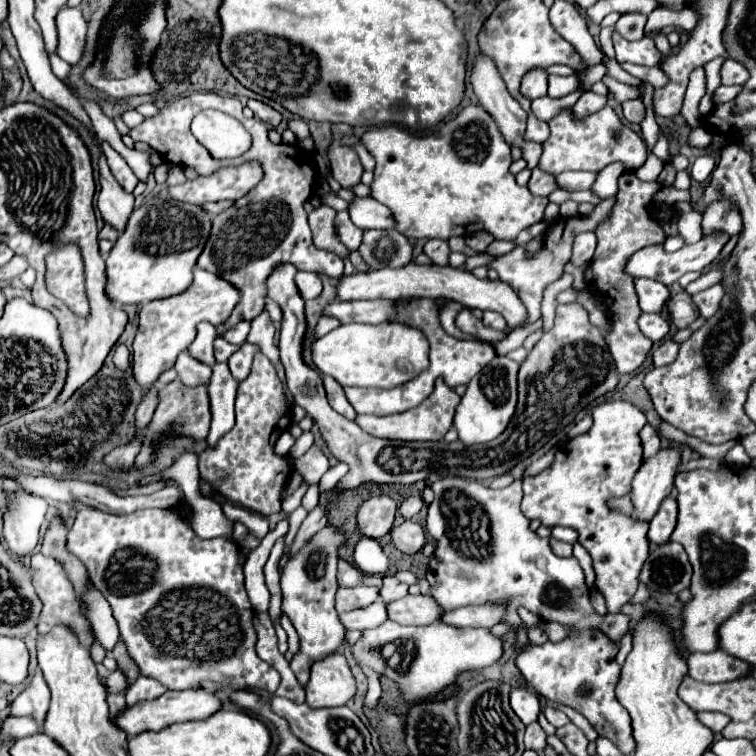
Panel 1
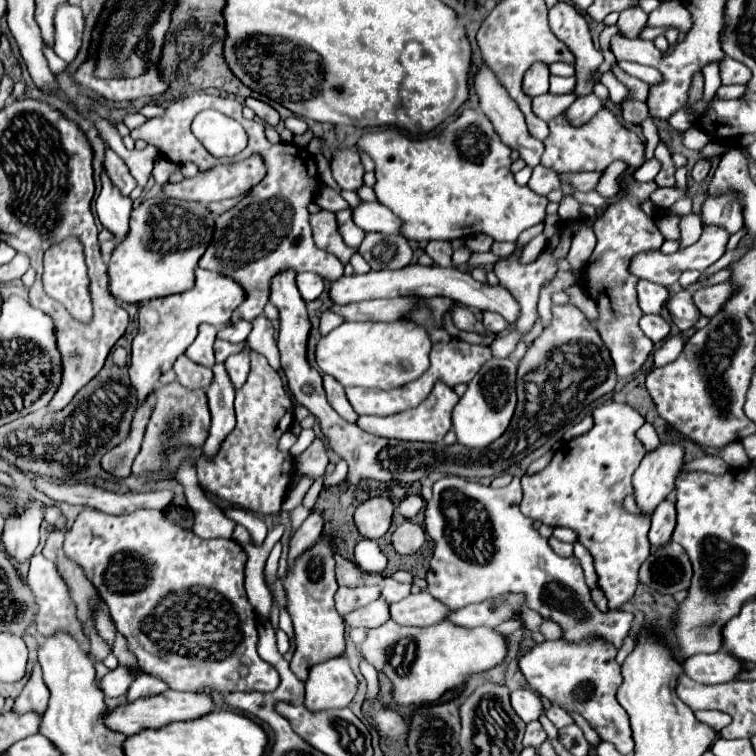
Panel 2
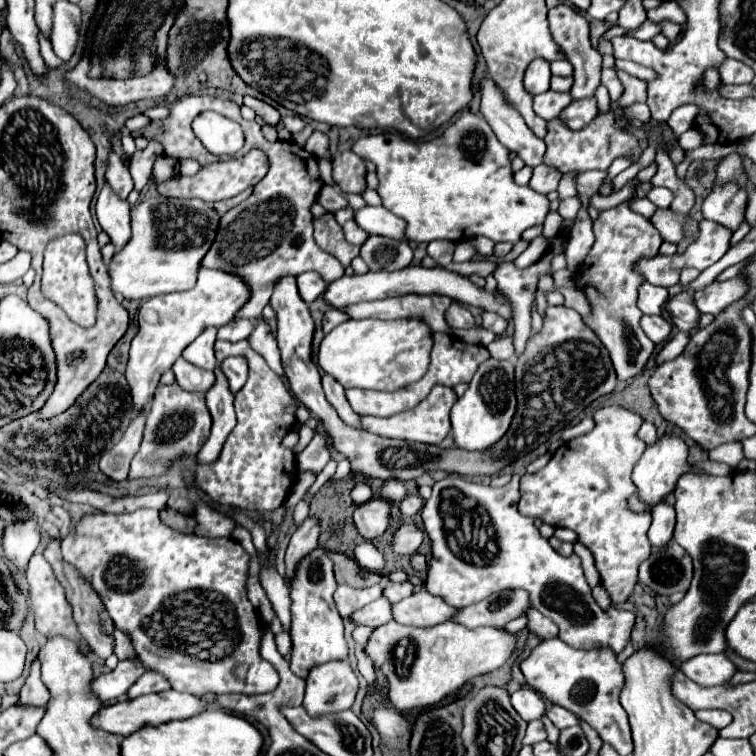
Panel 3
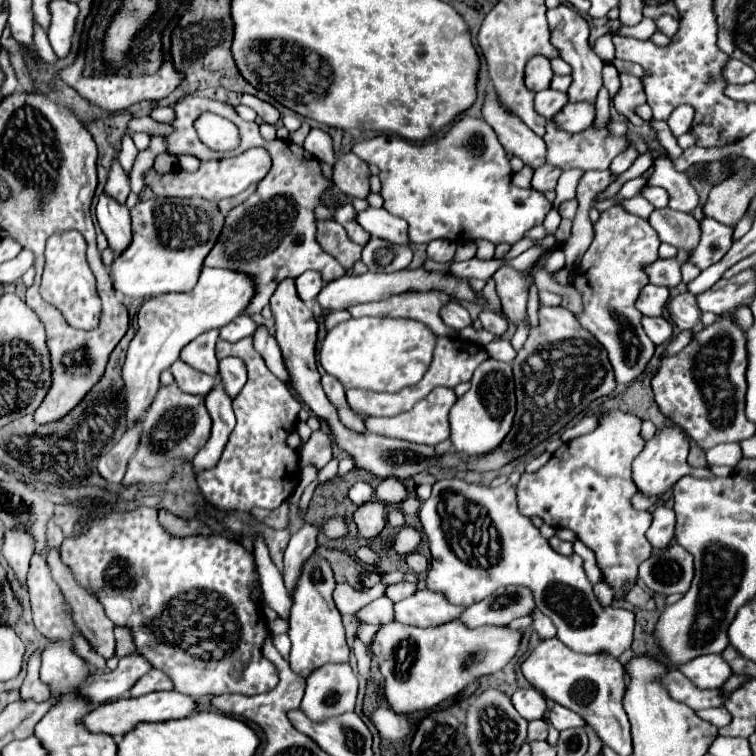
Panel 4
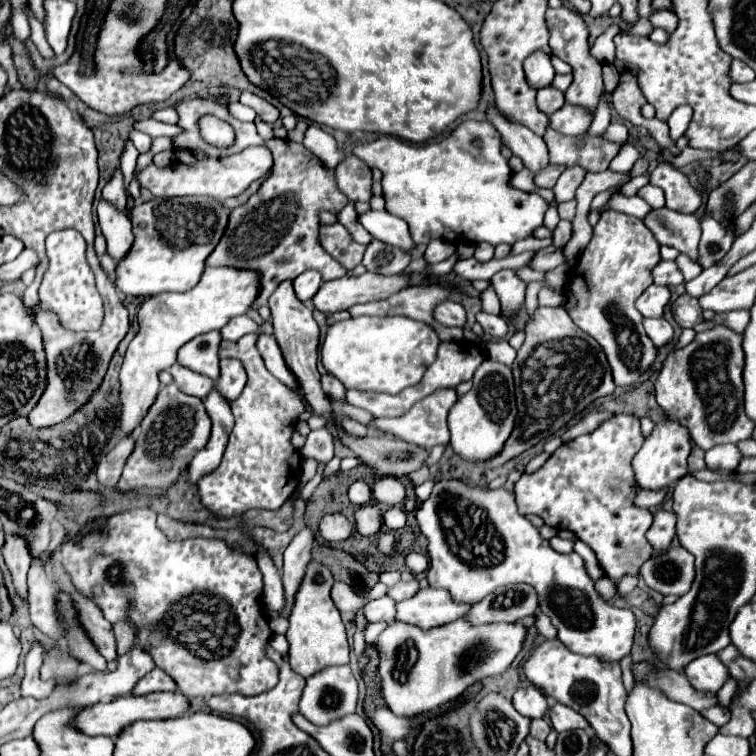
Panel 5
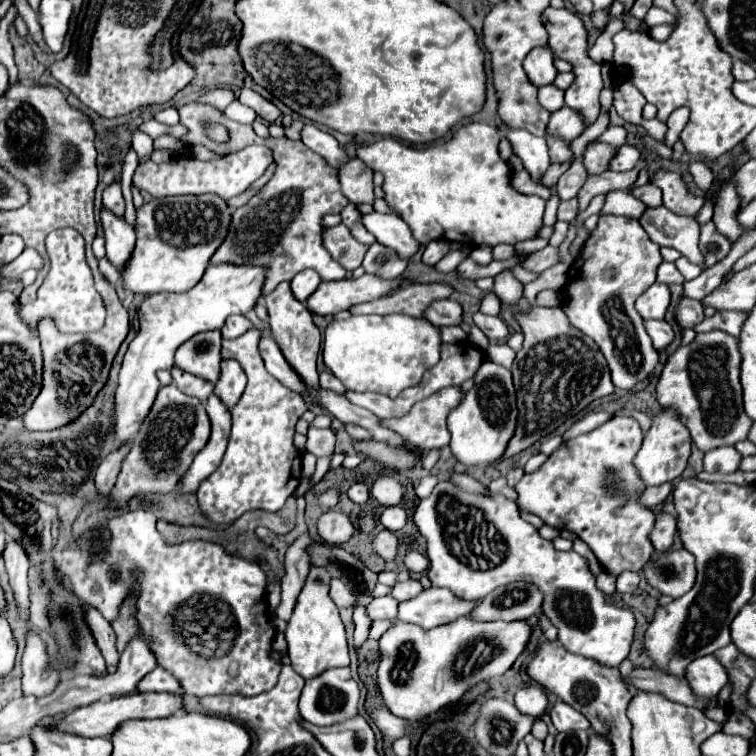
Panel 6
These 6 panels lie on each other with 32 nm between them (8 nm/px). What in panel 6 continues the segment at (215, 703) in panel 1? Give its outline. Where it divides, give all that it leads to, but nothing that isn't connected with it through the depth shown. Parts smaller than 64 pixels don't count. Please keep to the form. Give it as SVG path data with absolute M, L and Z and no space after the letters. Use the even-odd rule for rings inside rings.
M134 692L134 694L112 698L108 702L98 702L98 704L76 708L76 710L68 712L68 716L64 718L64 724L60 724L60 728L64 728L66 732L74 732L74 734L86 736L86 738L112 736L122 722L138 720L138 718L168 718L168 716L172 716L176 712L182 712L182 708L184 708L184 702L182 702L180 694L168 694L168 692L136 694Z

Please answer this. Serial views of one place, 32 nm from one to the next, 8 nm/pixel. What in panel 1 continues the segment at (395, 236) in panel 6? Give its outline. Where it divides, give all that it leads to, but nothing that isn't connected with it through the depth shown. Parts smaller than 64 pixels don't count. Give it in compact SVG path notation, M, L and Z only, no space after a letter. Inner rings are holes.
M354 196L352 202L348 202L348 214L352 218L352 222L362 228L362 230L372 230L372 228L380 228L380 230L390 230L394 228L394 220L392 220L392 212L388 212L388 208L384 204L380 204L378 200L366 196Z

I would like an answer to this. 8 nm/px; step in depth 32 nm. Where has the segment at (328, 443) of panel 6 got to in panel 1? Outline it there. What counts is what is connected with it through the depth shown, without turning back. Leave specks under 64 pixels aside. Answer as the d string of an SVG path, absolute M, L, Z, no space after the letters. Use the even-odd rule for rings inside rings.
M312 446L302 458L296 460L296 470L302 474L306 484L316 484L322 474L328 470L328 458L324 456L324 452L318 446Z

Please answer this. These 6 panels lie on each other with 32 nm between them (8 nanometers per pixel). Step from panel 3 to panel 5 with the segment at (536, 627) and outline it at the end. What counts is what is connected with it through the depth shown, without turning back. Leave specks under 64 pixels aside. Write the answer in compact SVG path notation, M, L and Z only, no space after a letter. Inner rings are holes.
M536 612L536 622L534 622L538 634L544 636L544 638L556 638L556 628L552 626L552 622L542 614L542 612Z

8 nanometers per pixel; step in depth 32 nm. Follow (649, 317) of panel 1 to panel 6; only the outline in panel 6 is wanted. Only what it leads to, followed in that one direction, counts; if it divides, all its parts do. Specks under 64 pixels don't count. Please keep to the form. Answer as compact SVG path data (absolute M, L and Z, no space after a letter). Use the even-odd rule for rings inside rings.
M644 320L644 328L646 328L648 336L652 338L656 350L666 348L674 340L672 326L666 320Z

